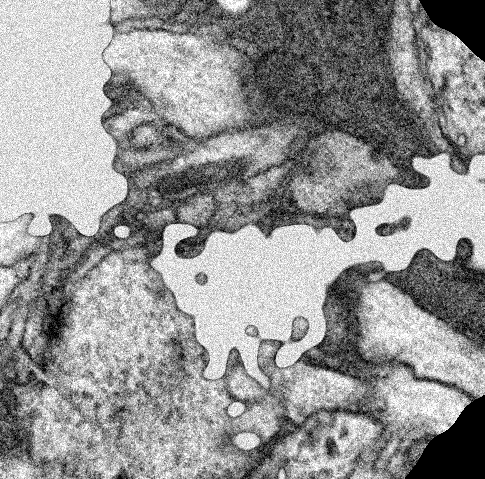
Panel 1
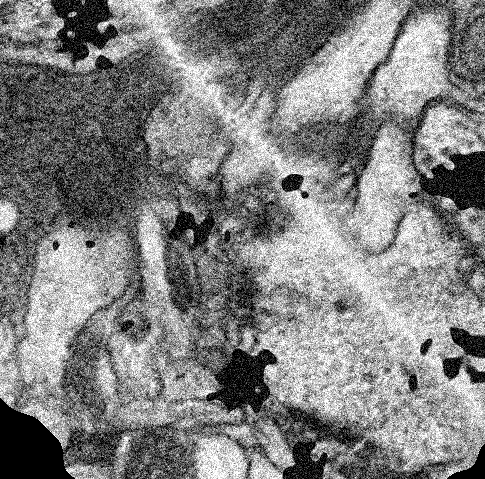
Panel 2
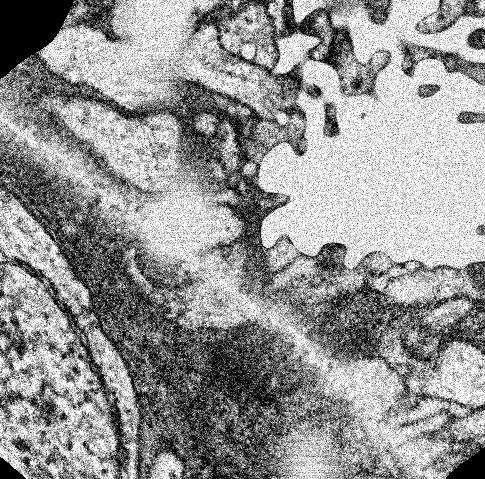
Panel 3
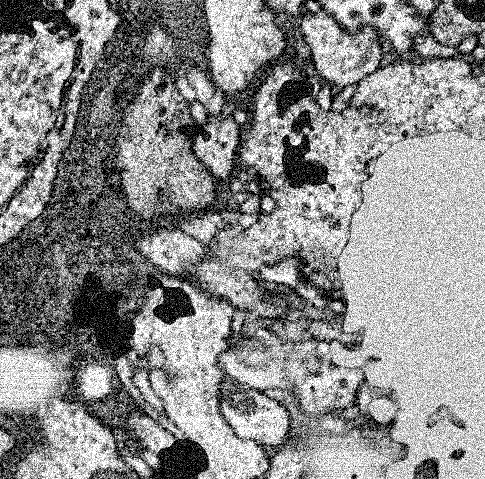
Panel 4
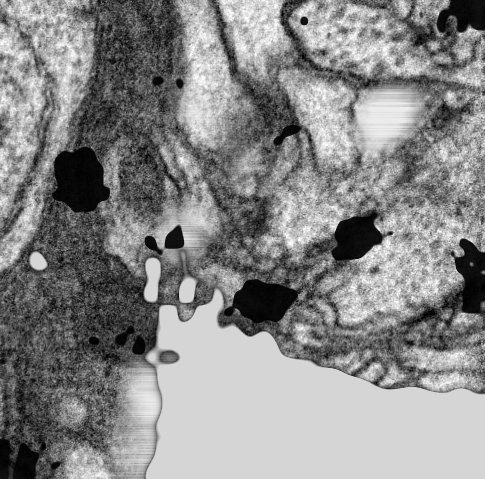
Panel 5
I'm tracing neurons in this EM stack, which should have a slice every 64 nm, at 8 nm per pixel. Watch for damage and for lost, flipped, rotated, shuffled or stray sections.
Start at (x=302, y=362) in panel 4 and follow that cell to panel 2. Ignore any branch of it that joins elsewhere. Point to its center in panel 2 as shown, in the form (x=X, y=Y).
(x=182, y=380)

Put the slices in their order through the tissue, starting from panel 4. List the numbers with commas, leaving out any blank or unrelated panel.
4, 1, 2, 5, 3

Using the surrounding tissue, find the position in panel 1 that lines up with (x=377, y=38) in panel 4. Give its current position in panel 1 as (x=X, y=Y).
(x=311, y=433)

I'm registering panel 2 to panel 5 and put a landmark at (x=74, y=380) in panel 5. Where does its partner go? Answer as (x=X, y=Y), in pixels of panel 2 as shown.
(x=27, y=196)

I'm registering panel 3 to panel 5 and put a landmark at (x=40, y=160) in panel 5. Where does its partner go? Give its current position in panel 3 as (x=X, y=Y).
(x=74, y=325)

